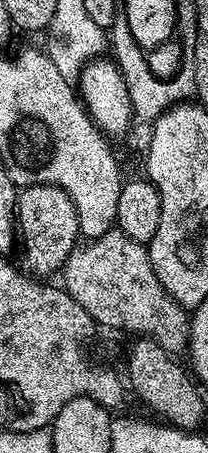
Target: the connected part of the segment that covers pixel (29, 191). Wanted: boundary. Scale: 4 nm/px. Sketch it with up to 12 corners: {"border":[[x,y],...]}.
{"border":[[21,187],[21,265],[57,275],[80,242],[72,196]]}

